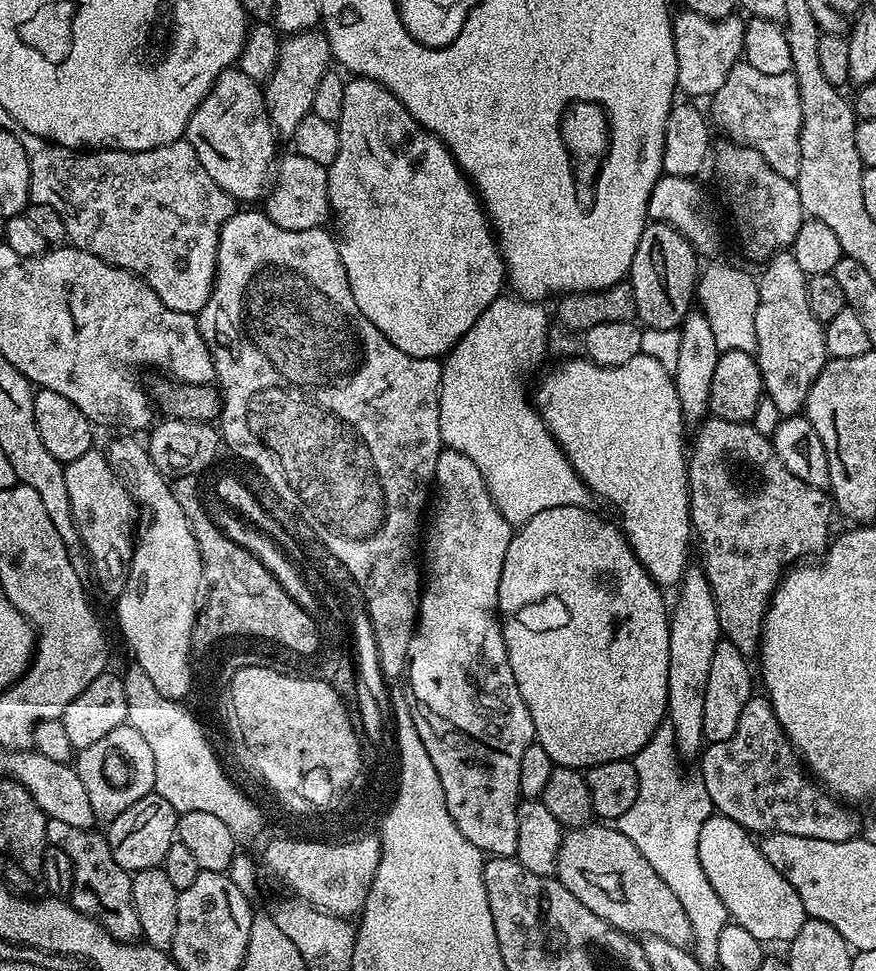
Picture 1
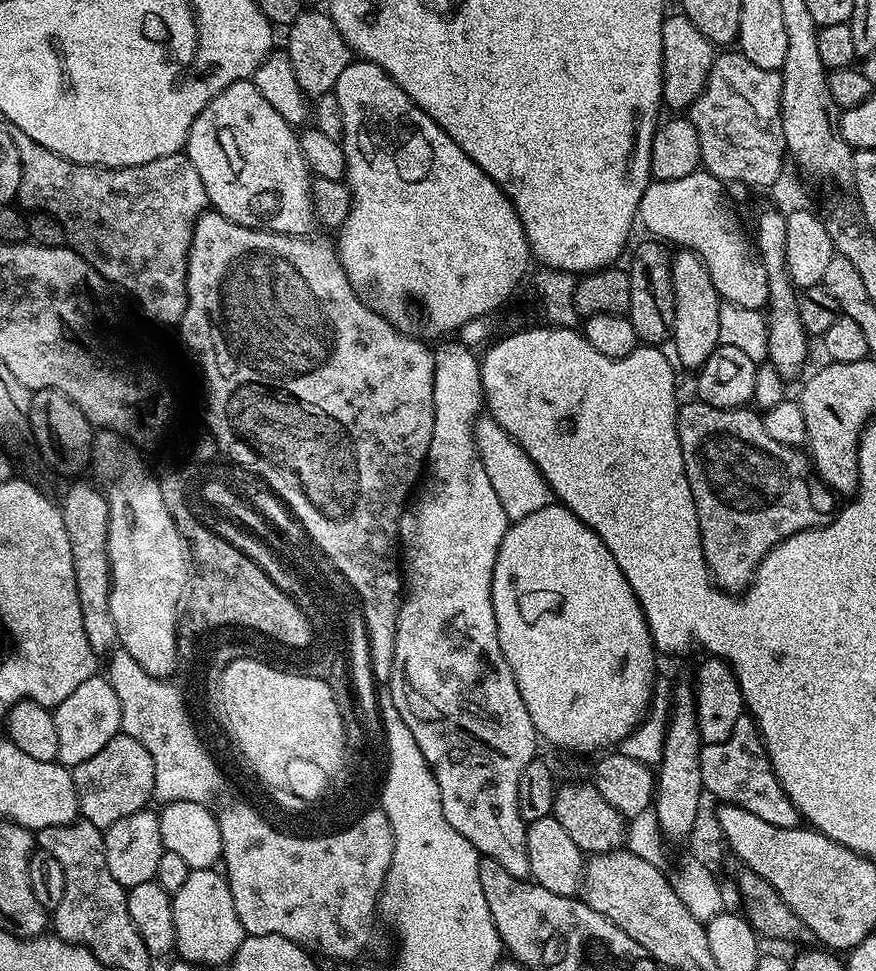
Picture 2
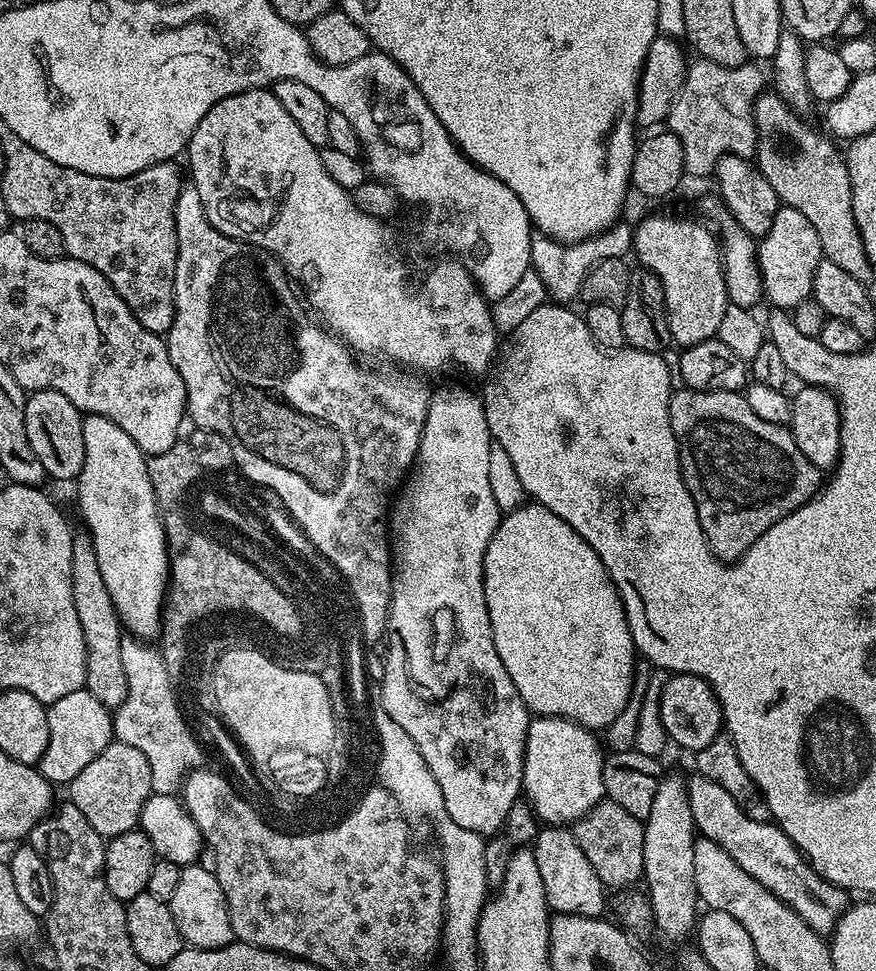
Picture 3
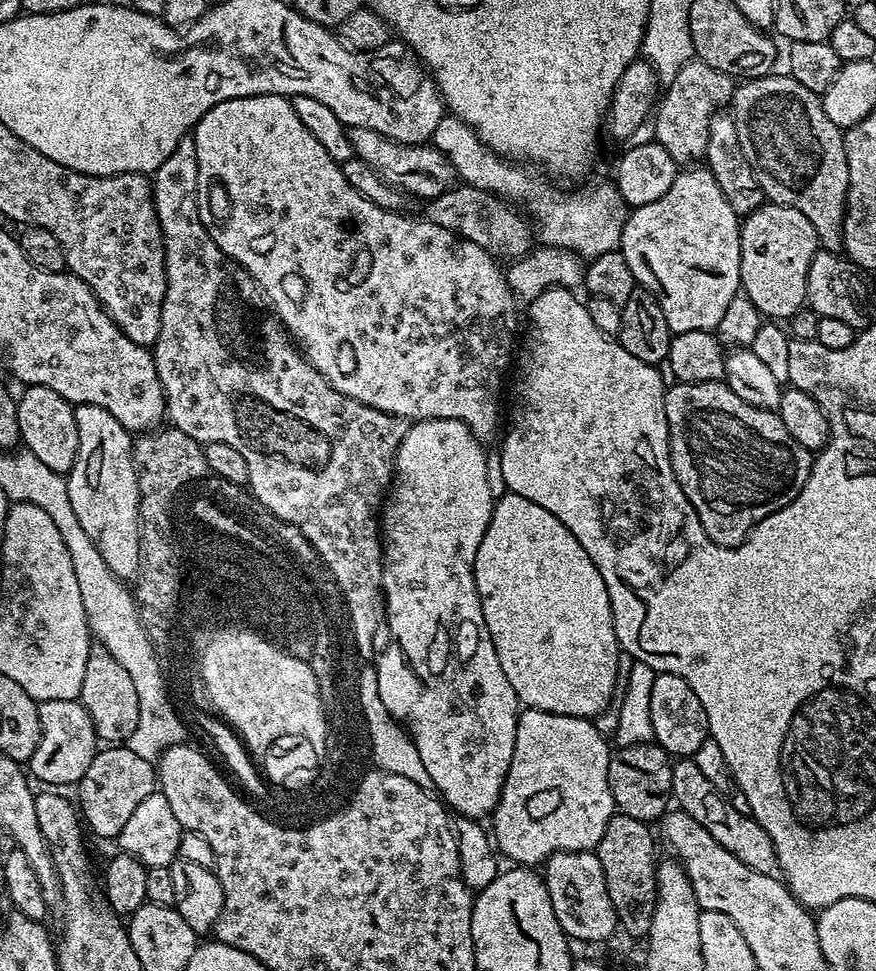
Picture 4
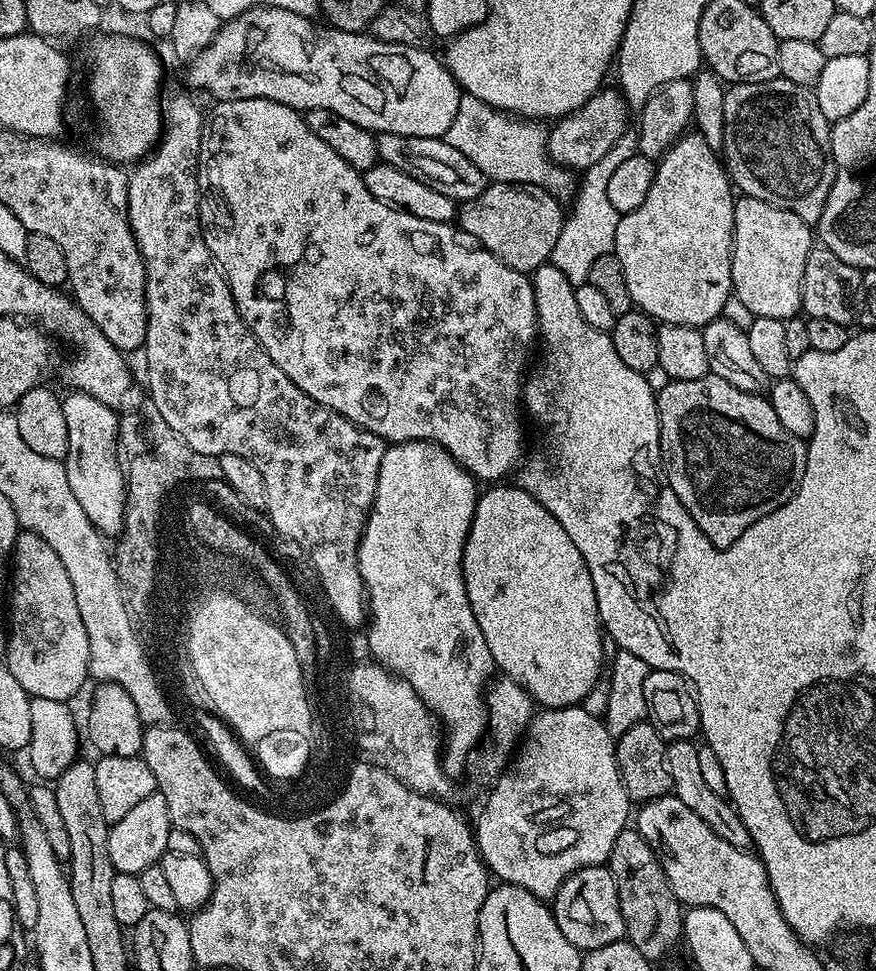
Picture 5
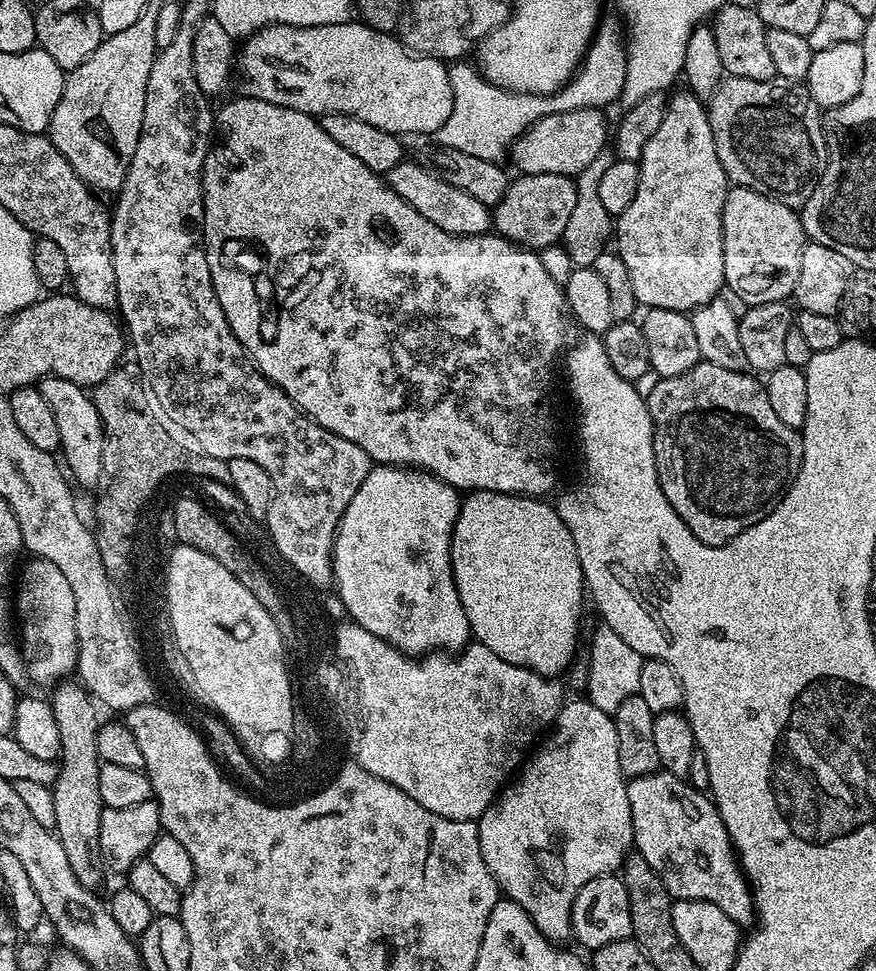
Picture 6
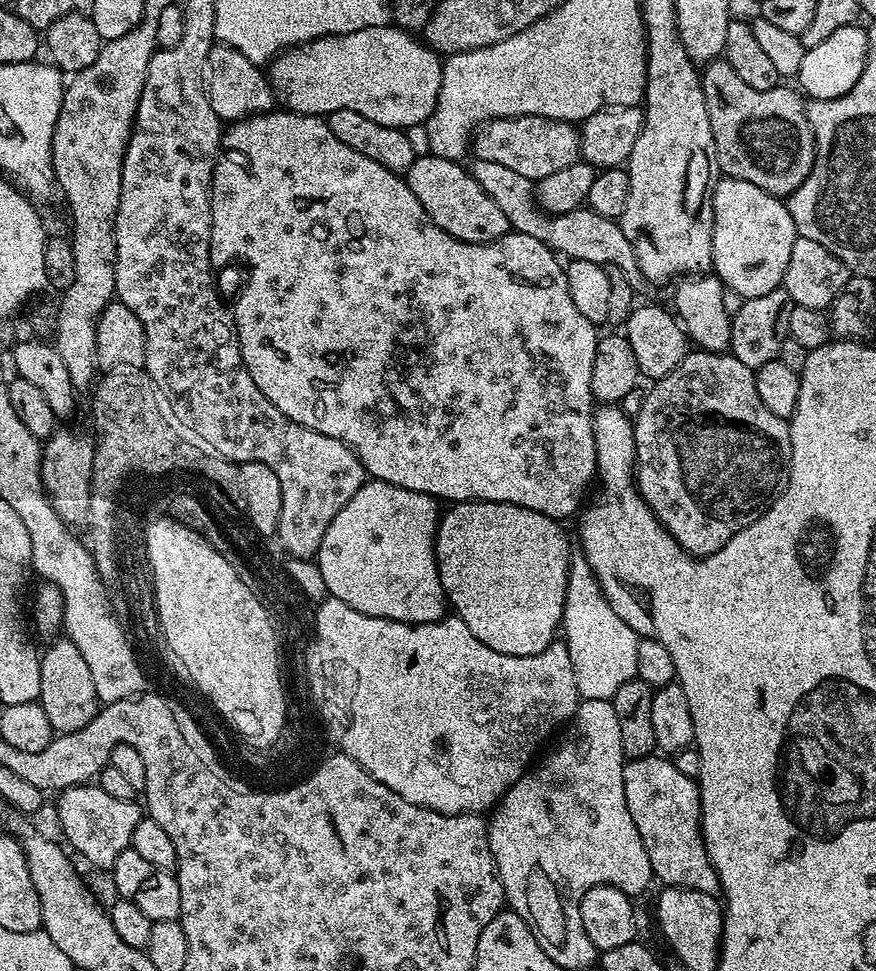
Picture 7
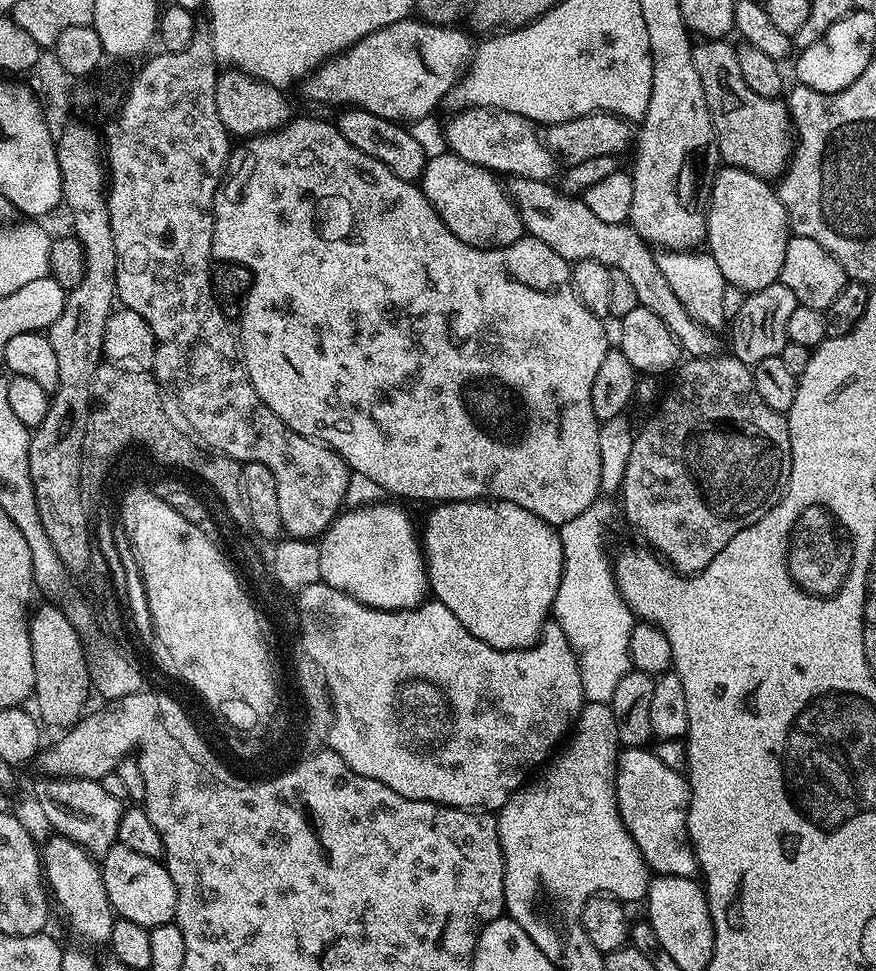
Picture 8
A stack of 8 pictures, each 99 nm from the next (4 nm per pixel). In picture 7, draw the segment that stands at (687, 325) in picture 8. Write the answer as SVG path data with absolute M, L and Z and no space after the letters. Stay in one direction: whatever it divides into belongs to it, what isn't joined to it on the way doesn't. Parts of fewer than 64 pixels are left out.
M490 162L483 170L485 172L479 173L478 176L480 185L486 190L486 194L490 194L490 198L494 198L494 202L498 202L498 210L506 214L509 229L530 234L530 238L538 238L538 242L542 242L547 248L568 260L585 260L605 266L609 264L618 266L618 270L626 274L633 293L640 294L650 288L649 280L644 277L638 266L634 246L630 238L622 234L616 220L606 218L587 206L575 208L566 214L549 215L540 206L533 181L527 180L522 174L517 174L498 162Z

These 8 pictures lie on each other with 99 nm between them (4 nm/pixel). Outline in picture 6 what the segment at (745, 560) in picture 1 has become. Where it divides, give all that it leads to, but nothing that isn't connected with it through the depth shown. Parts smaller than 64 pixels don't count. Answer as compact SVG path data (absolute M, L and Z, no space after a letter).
M701 362L690 370L686 370L686 374L665 376L655 382L657 384L649 392L646 392L646 399L648 413L652 419L652 445L654 446L654 458L662 486L662 494L666 494L666 502L670 502L670 506L674 506L678 518L682 518L682 522L686 522L686 526L690 526L690 530L699 540L710 546L722 546L733 540L738 534L742 534L742 530L754 526L754 522L762 522L762 518L766 518L766 514L773 512L782 502L782 498L790 490L802 462L804 441L801 433L797 429L784 425L774 415L774 409L771 408L770 402L766 398L763 383L751 371L735 372L734 370L726 370L726 366L714 366L707 362Z

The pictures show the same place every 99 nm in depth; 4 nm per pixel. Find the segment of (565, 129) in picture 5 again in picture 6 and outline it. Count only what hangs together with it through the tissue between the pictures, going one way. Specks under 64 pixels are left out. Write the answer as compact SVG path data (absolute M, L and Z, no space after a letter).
M579 108L543 116L516 139L510 149L510 160L512 156L521 173L562 174L575 178L609 143L610 124L608 128L604 115L599 108Z

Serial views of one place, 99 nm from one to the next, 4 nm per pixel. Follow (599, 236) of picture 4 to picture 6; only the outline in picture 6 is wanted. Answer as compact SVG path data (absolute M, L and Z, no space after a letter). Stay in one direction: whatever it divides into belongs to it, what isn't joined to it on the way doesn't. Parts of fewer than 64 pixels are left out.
M601 23L597 27L592 43L584 53L584 62L575 76L564 87L551 96L535 96L529 92L510 92L491 84L482 75L479 67L468 62L456 62L448 68L452 87L452 109L450 118L434 134L435 143L441 148L462 150L462 154L474 154L474 158L486 158L497 162L505 159L506 153L516 139L531 128L543 116L579 108L607 109L607 104L615 105L620 99L626 82L628 50L626 36L621 25Z

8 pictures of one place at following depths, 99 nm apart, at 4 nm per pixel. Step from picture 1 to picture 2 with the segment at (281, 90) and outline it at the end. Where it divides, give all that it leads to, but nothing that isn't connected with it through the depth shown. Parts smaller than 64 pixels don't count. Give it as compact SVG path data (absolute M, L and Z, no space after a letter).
M301 11L298 19L287 29L288 45L286 51L290 62L294 66L296 84L309 98L329 95L338 82L338 74L346 70L346 66L353 63L354 53L342 38L338 26L333 22L327 11Z

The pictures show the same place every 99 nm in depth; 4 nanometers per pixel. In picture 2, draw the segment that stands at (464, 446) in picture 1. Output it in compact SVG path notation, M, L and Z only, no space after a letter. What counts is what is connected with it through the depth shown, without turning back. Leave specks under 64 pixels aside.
M484 419L476 421L476 448L480 451L482 466L486 466L490 486L494 486L494 494L498 494L498 502L502 502L502 510L506 510L509 521L526 518L526 514L534 514L534 510L542 510L553 503L552 487L526 450L495 419Z

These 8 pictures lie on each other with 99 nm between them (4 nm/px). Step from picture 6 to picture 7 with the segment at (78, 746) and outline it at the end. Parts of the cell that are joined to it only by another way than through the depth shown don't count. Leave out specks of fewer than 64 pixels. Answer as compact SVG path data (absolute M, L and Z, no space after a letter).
M56 638L49 644L52 645L40 652L42 686L38 702L42 710L46 710L46 718L50 718L53 733L82 730L98 710L94 678L90 678L90 670L86 667L82 653L78 651L78 646L74 646L72 640Z

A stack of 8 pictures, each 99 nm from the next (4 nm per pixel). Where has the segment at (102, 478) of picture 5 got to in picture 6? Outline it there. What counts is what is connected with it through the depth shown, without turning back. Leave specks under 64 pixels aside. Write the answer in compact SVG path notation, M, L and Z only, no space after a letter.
M45 376L38 385L42 398L50 402L50 410L54 410L54 419L58 421L59 451L64 452L63 463L68 463L67 471L74 477L75 483L96 484L101 483L104 476L104 427L100 421L98 410L94 406L91 395L80 385L70 382L66 378Z

